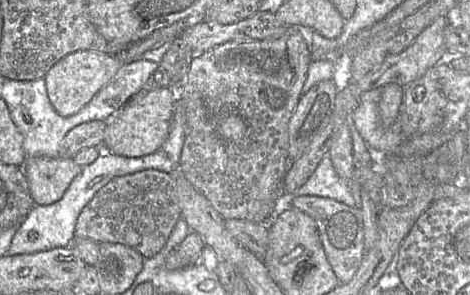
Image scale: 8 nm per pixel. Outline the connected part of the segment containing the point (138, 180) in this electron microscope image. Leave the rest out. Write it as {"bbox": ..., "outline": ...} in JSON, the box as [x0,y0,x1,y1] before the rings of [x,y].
{"bbox":[74,169,182,259],"outline":[[[147,169],[115,177],[102,187],[79,214],[74,238],[90,239],[96,243],[123,244],[141,253],[144,259],[152,258],[163,249],[180,218],[182,218],[182,215],[174,175],[155,169]]]}

